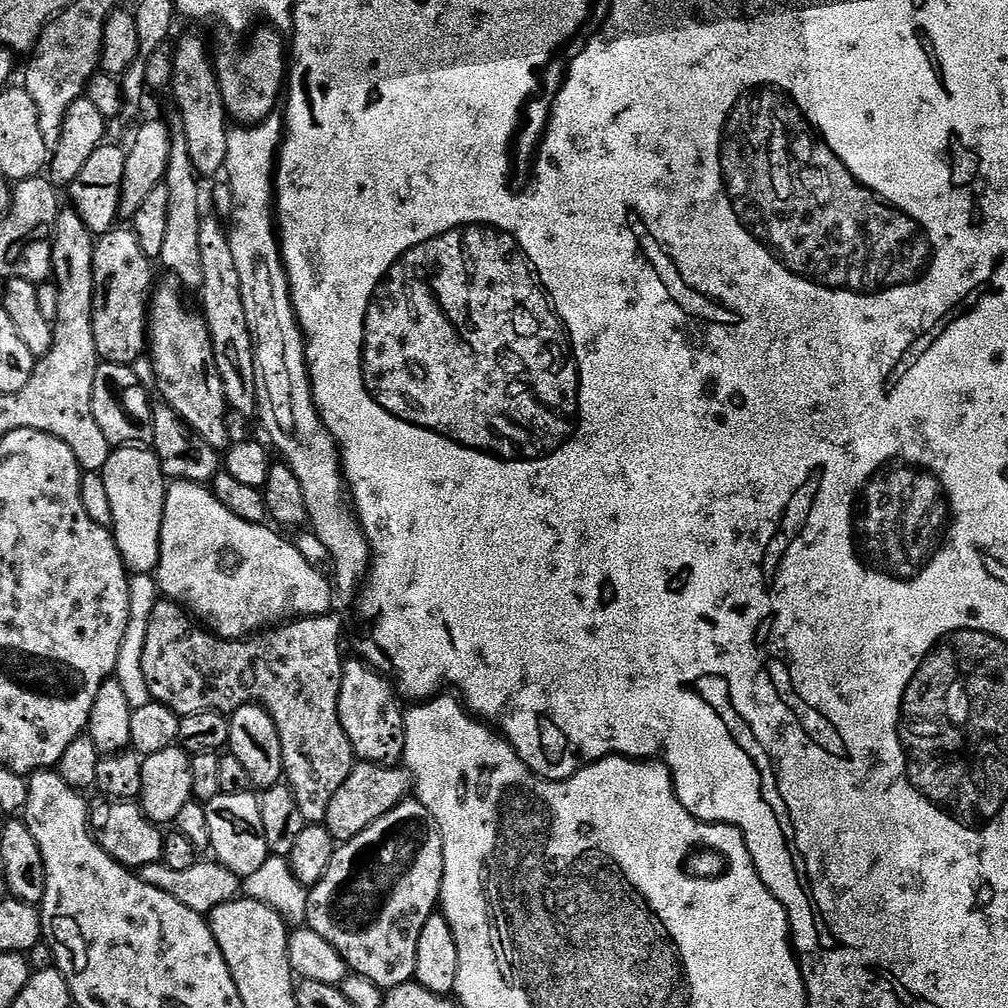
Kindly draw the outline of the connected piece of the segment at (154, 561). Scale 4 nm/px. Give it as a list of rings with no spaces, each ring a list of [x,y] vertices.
[[[144,446],[117,447],[108,456],[102,473],[106,498],[110,500],[110,514],[112,515],[110,531],[116,538],[116,548],[120,552],[120,558],[123,560],[125,568],[132,574],[155,573],[160,561],[160,531],[162,530],[162,514],[164,513],[166,477],[155,451],[145,448]]]

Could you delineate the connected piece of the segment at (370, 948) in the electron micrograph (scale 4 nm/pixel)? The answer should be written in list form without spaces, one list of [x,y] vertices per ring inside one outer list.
[[[403,800],[362,834],[337,847],[326,874],[309,891],[307,927],[332,944],[355,975],[377,984],[381,990],[397,988],[415,977],[418,938],[422,938],[422,926],[437,911],[443,877],[444,851],[435,818],[419,800]]]

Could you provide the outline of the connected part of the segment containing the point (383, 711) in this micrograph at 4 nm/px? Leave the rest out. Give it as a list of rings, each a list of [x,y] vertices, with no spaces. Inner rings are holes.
[[[359,659],[356,660],[344,660],[344,673],[340,679],[338,710],[342,730],[357,761],[385,766],[399,765],[404,758],[404,712],[396,705],[394,692],[392,697],[388,689],[389,681]]]

